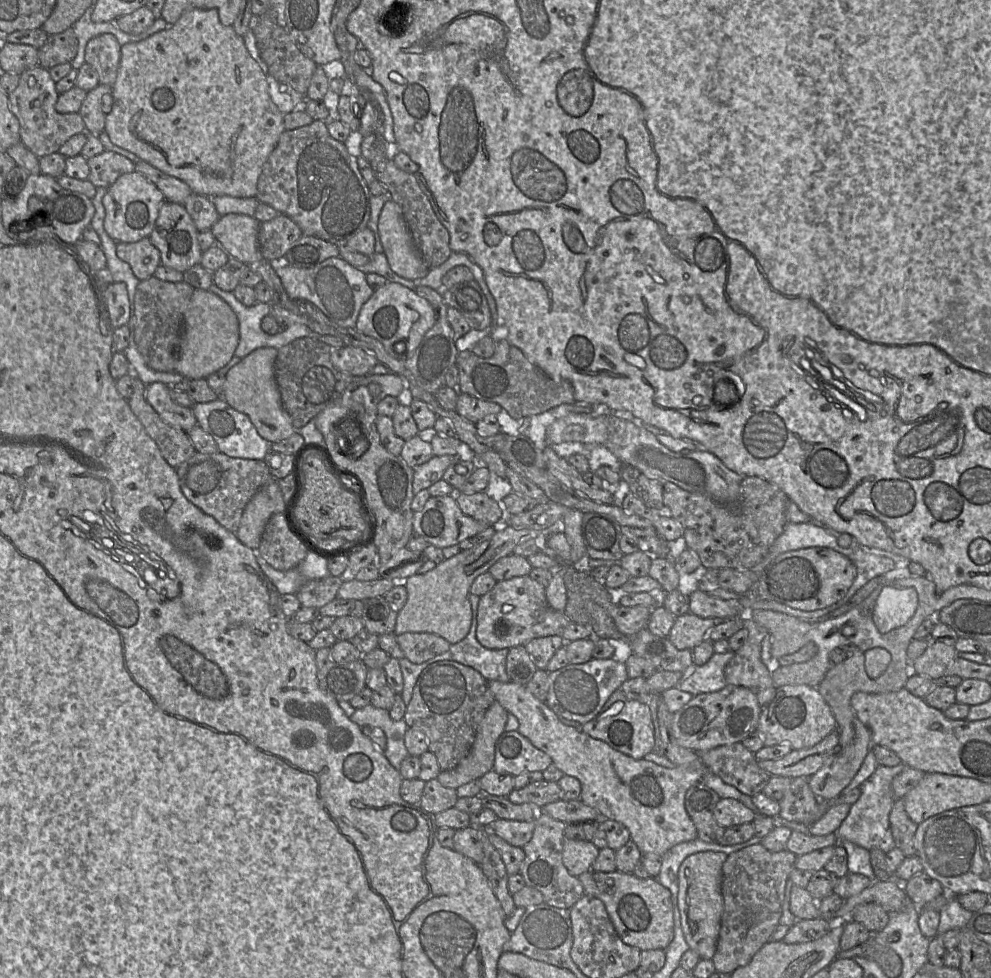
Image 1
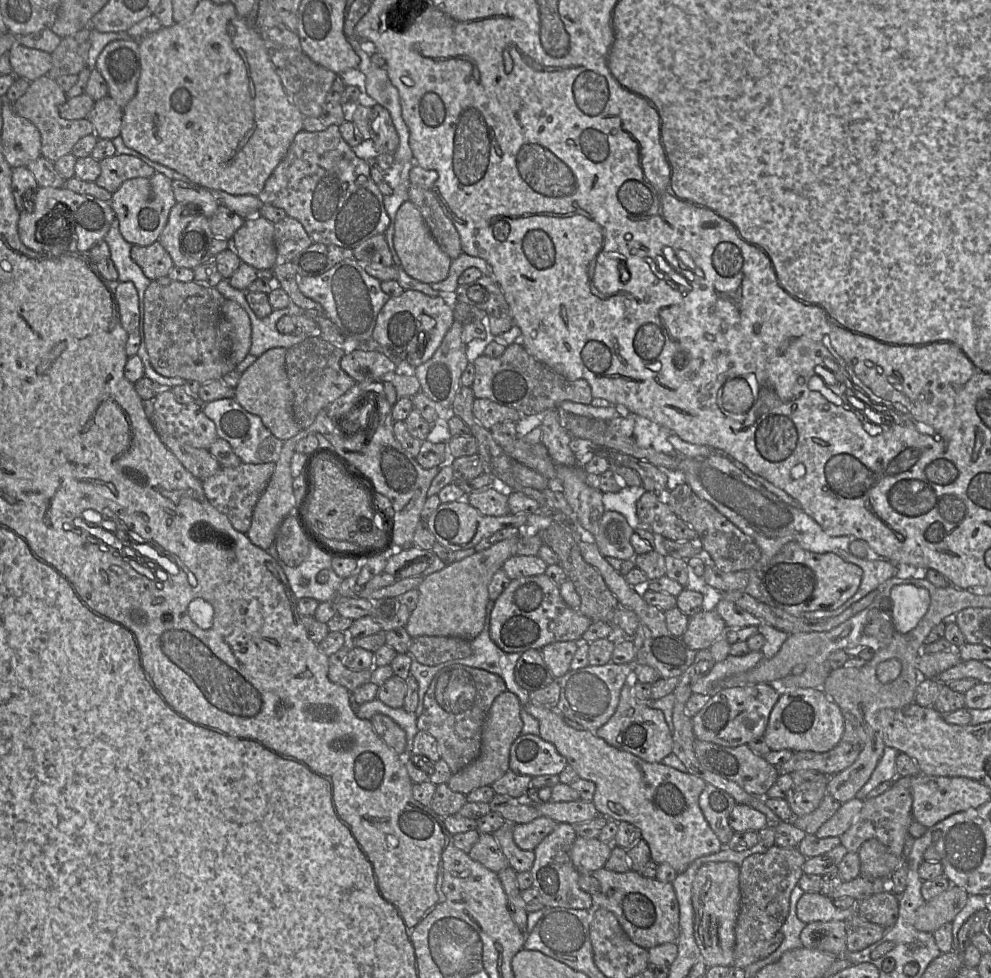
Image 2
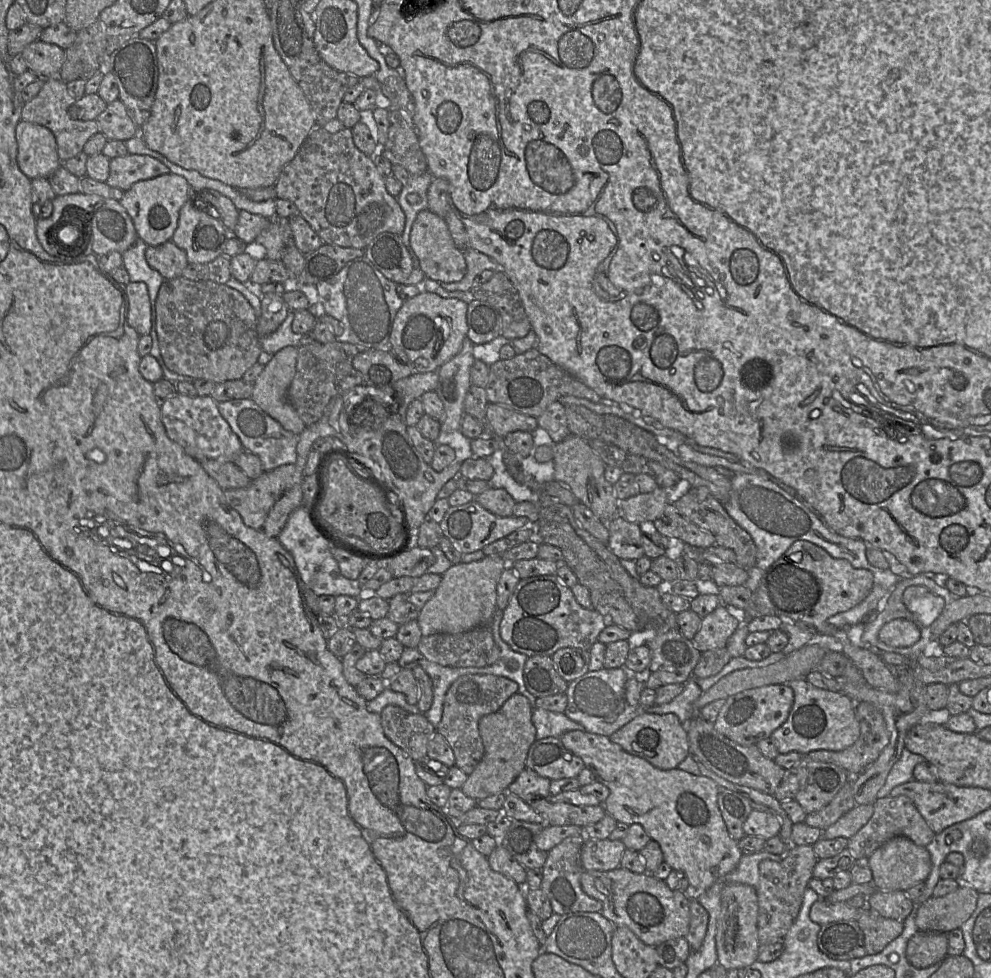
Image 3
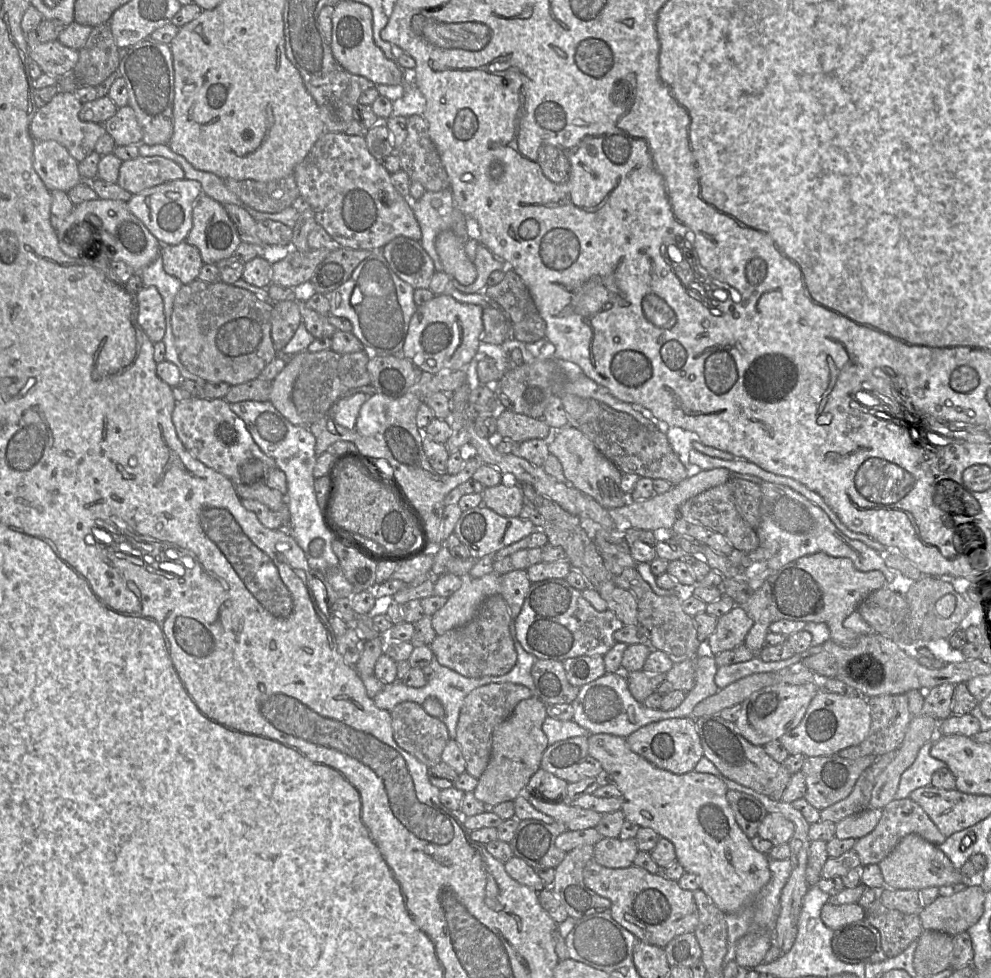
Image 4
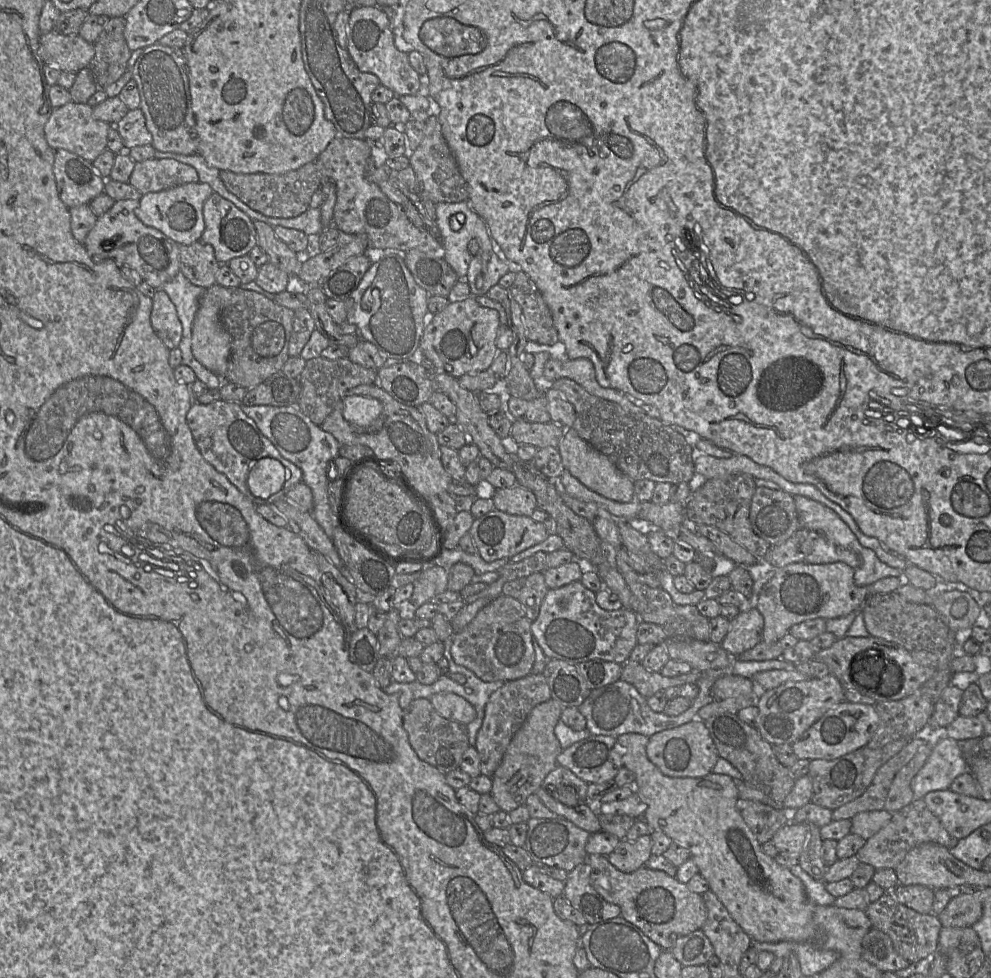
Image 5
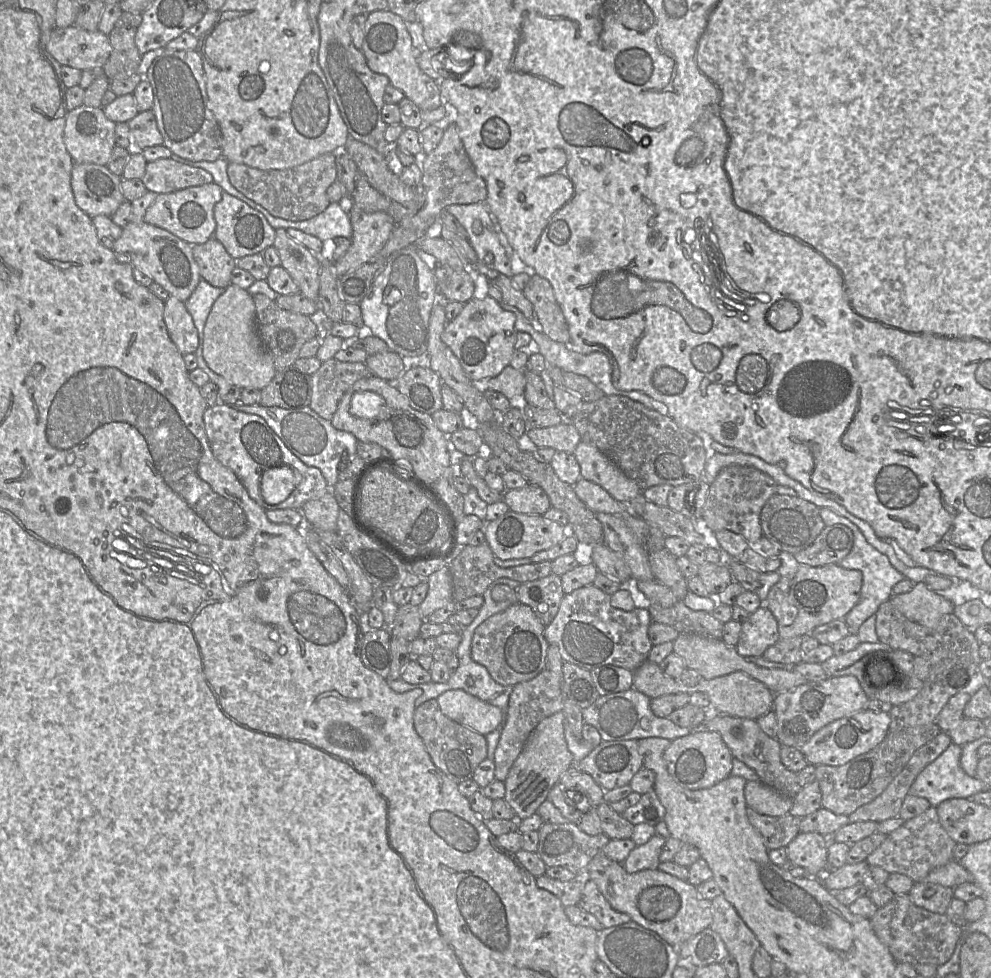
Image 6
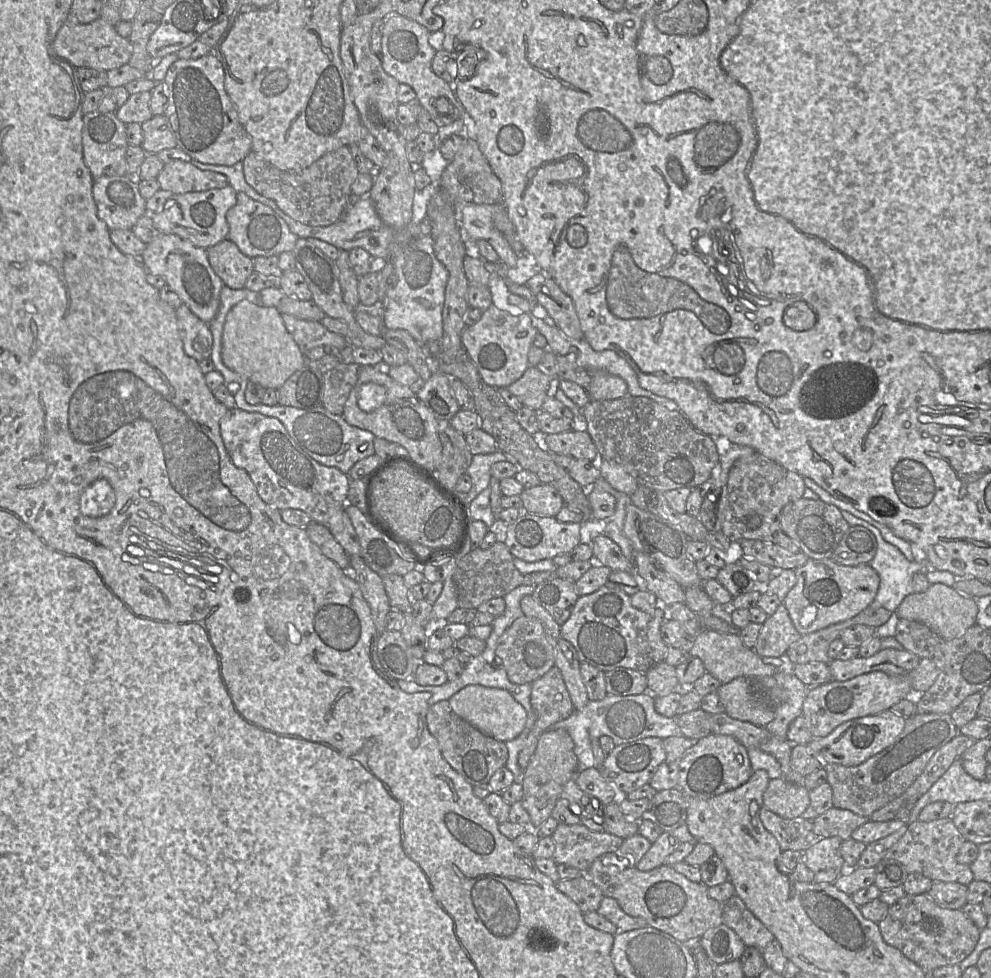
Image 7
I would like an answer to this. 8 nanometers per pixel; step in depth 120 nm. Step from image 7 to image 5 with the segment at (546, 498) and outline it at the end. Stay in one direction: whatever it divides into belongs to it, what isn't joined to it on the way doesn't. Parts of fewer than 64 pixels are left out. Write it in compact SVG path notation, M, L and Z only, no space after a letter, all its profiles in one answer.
M520 485L497 489L492 497L496 510L519 516L531 516L537 509L533 492Z

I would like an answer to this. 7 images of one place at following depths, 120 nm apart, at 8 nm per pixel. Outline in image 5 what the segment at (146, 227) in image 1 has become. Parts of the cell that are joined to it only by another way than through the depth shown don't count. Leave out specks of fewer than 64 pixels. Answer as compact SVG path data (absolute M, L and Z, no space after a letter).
M200 181L149 192L141 196L135 215L142 223L157 229L179 245L189 245L200 241L205 227L203 204L212 193L213 189Z

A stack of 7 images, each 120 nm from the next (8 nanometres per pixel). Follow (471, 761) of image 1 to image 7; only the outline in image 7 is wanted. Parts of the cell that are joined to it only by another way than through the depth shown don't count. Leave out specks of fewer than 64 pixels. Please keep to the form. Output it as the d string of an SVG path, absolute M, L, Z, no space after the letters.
M549 729L540 735L521 783L523 786L521 802L530 815L532 824L530 827L537 828L551 817L564 785L578 772L577 766L578 759L574 752L574 742L566 730Z

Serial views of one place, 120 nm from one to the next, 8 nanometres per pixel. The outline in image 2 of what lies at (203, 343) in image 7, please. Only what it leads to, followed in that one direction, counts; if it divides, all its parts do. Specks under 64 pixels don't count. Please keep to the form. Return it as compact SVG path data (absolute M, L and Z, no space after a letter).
M132 282L119 283L115 288L120 324L129 334L139 329L141 311L139 295Z

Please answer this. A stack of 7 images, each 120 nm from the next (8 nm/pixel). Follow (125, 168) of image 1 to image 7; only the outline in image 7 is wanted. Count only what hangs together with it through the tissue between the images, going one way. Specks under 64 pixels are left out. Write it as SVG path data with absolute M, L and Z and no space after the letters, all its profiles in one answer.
M181 160L164 164L156 180L160 185L160 189L170 191L173 194L206 191L224 188L229 185L225 175L218 172L201 170Z

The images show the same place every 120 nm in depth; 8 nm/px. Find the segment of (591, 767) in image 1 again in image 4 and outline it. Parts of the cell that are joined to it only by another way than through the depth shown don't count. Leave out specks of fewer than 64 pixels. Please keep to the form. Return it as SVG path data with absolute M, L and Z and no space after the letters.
M589 734L587 736L589 753L601 764L610 778L611 784L621 792L623 812L627 821L640 827L653 829L660 837L672 842L676 861L686 872L696 876L699 889L711 898L724 913L739 913L754 903L756 897L771 879L769 855L758 852L750 838L738 825L733 810L727 800L727 785L709 773L688 772L674 774L654 766L645 758L634 753L626 738L611 734Z

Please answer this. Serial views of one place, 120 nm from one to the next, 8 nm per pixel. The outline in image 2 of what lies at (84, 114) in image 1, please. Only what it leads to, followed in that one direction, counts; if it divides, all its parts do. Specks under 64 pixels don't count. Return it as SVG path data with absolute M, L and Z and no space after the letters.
M107 95L96 101L87 119L94 126L94 134L100 139L114 139L120 136L123 108Z

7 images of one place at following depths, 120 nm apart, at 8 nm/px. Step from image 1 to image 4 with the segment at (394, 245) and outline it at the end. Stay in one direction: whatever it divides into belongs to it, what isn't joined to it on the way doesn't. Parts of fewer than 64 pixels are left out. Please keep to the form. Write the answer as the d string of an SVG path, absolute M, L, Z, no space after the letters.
M452 230L440 232L435 239L435 247L443 272L463 285L475 281L476 267L465 254L464 243Z

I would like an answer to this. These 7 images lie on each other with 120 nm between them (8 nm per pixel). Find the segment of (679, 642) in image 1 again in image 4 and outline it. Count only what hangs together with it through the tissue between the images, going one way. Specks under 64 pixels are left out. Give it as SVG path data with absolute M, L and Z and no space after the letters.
M735 606L717 619L714 632L703 644L704 651L716 655L742 645L752 626L753 621L747 612Z

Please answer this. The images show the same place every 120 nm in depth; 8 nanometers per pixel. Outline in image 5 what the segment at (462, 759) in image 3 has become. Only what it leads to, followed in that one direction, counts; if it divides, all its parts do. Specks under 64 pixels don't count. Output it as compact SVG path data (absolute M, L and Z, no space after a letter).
M530 674L523 678L507 681L491 694L485 705L481 727L472 746L480 757L481 775L492 778L513 736L525 722L531 710L551 699L549 685L542 674Z

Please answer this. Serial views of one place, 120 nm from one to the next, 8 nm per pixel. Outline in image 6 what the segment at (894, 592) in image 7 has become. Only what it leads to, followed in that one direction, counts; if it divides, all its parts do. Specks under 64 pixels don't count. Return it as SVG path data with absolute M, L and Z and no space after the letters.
M820 508L820 516L825 524L825 527L841 525L850 527L854 535L854 546L850 553L842 559L837 565L847 569L859 570L862 573L861 595L858 604L844 617L844 622L850 629L851 634L856 634L861 624L868 618L875 616L879 606L890 600L893 587L903 579L904 575L896 570L890 563L888 557L873 546L871 546L858 527L845 517L837 514L828 508Z

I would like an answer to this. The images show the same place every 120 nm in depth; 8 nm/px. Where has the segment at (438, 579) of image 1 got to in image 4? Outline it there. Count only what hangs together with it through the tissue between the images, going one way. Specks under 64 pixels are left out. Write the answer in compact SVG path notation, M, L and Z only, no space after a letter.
M495 572L480 578L473 578L470 574L460 577L461 587L431 616L437 635L467 624L477 615L477 610L487 598L500 593L501 576Z

